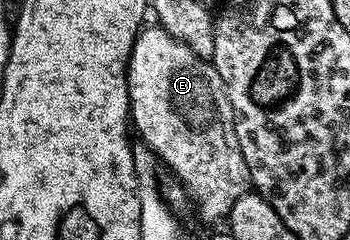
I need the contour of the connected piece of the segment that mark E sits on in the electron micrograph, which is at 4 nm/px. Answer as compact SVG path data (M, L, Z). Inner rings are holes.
M154 24L152 28L143 29L138 37L134 39L134 47L130 53L130 61L126 68L126 83L128 84L128 92L130 93L130 122L133 129L138 130L138 134L151 146L149 149L162 157L163 162L167 168L174 170L173 177L181 183L183 189L189 195L189 201L195 206L198 205L198 214L206 222L218 222L221 220L229 219L230 209L232 204L236 204L236 200L240 200L240 196L244 196L251 189L250 173L244 164L244 156L238 147L236 140L236 132L234 131L234 109L228 100L228 92L224 80L220 76L220 72L216 69L213 61L196 56L196 52L192 52L192 48L188 48L186 44L180 40L176 40L168 31L163 30L161 26Z

